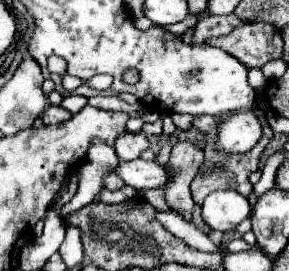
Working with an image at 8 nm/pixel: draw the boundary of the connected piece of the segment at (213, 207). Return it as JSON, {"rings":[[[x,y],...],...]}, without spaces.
{"rings":[[[217,190],[205,198],[203,222],[211,230],[229,232],[249,216],[249,200],[235,190]]]}

